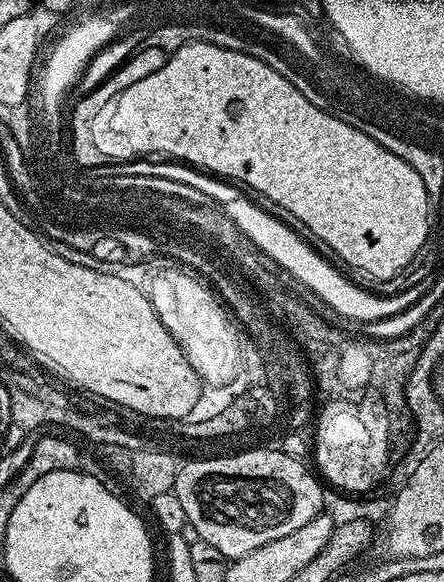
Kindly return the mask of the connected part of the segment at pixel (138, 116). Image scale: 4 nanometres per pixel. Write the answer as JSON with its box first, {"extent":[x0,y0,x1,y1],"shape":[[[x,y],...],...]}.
{"extent":[107,42,425,276],"shape":[[[190,42],[184,47],[178,48],[166,59],[163,69],[155,69],[143,81],[135,81],[135,85],[125,87],[121,94],[113,100],[111,110],[107,115],[107,131],[114,135],[113,143],[121,151],[126,151],[129,157],[168,157],[173,161],[184,161],[198,169],[204,169],[218,177],[224,177],[238,184],[246,183],[253,191],[258,191],[265,199],[278,203],[289,215],[294,215],[303,226],[309,227],[309,231],[317,239],[322,239],[339,258],[353,267],[358,267],[366,276],[372,271],[393,271],[393,263],[401,263],[401,255],[410,255],[411,249],[416,249],[417,231],[423,231],[425,227],[425,191],[419,189],[417,173],[411,169],[411,165],[405,167],[393,167],[395,153],[379,141],[375,141],[367,133],[347,125],[339,117],[311,105],[287,77],[275,73],[271,65],[251,57],[245,51],[232,51],[227,47],[207,42]]]}

